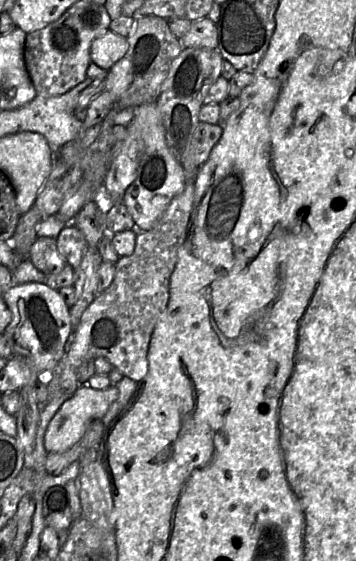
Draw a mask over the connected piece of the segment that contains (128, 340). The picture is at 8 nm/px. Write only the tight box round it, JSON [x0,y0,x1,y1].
[65,181,195,383]

